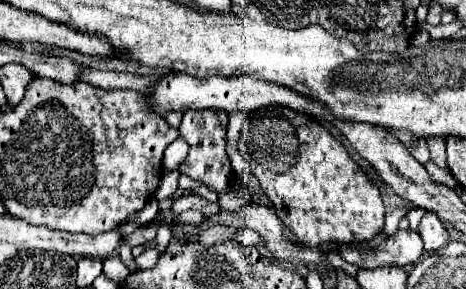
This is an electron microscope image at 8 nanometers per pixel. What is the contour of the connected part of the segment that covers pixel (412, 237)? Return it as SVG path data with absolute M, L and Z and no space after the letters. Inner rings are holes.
M399 229L383 245L375 249L359 249L359 267L379 265L415 265L423 255L423 239L417 231Z

